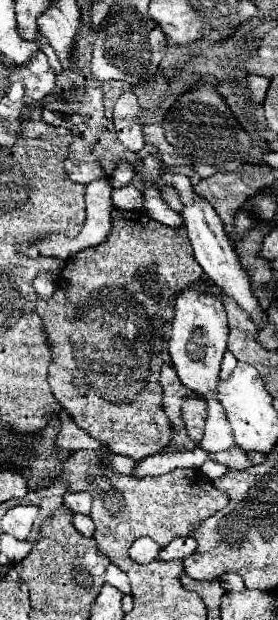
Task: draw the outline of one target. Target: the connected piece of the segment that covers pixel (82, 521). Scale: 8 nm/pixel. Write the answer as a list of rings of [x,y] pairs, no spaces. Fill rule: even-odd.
[[[75,515],[73,517],[73,525],[79,533],[83,533],[85,537],[93,537],[93,531],[95,531],[95,525],[91,521],[89,515]]]

